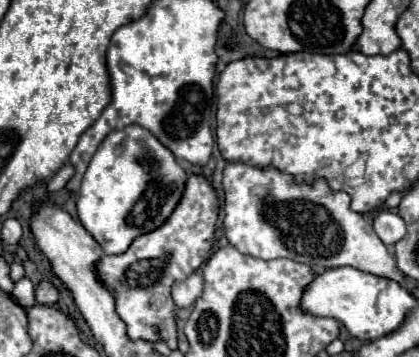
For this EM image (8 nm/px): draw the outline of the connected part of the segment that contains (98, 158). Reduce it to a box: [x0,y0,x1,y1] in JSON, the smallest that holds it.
[77,125,187,255]

